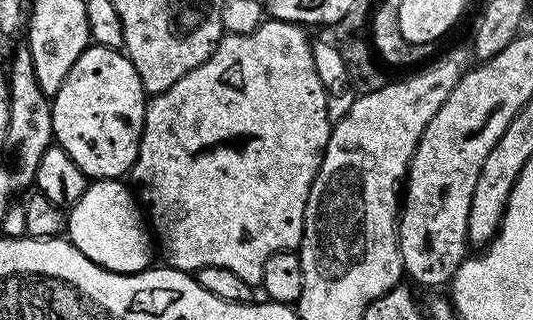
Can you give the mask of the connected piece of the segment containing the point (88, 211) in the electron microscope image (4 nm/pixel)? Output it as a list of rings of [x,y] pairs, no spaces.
[[[100,179],[90,182],[83,197],[70,208],[67,215],[67,237],[85,257],[106,271],[131,275],[146,270],[149,260],[151,235],[145,226],[142,208],[136,196],[123,185],[122,180]]]

